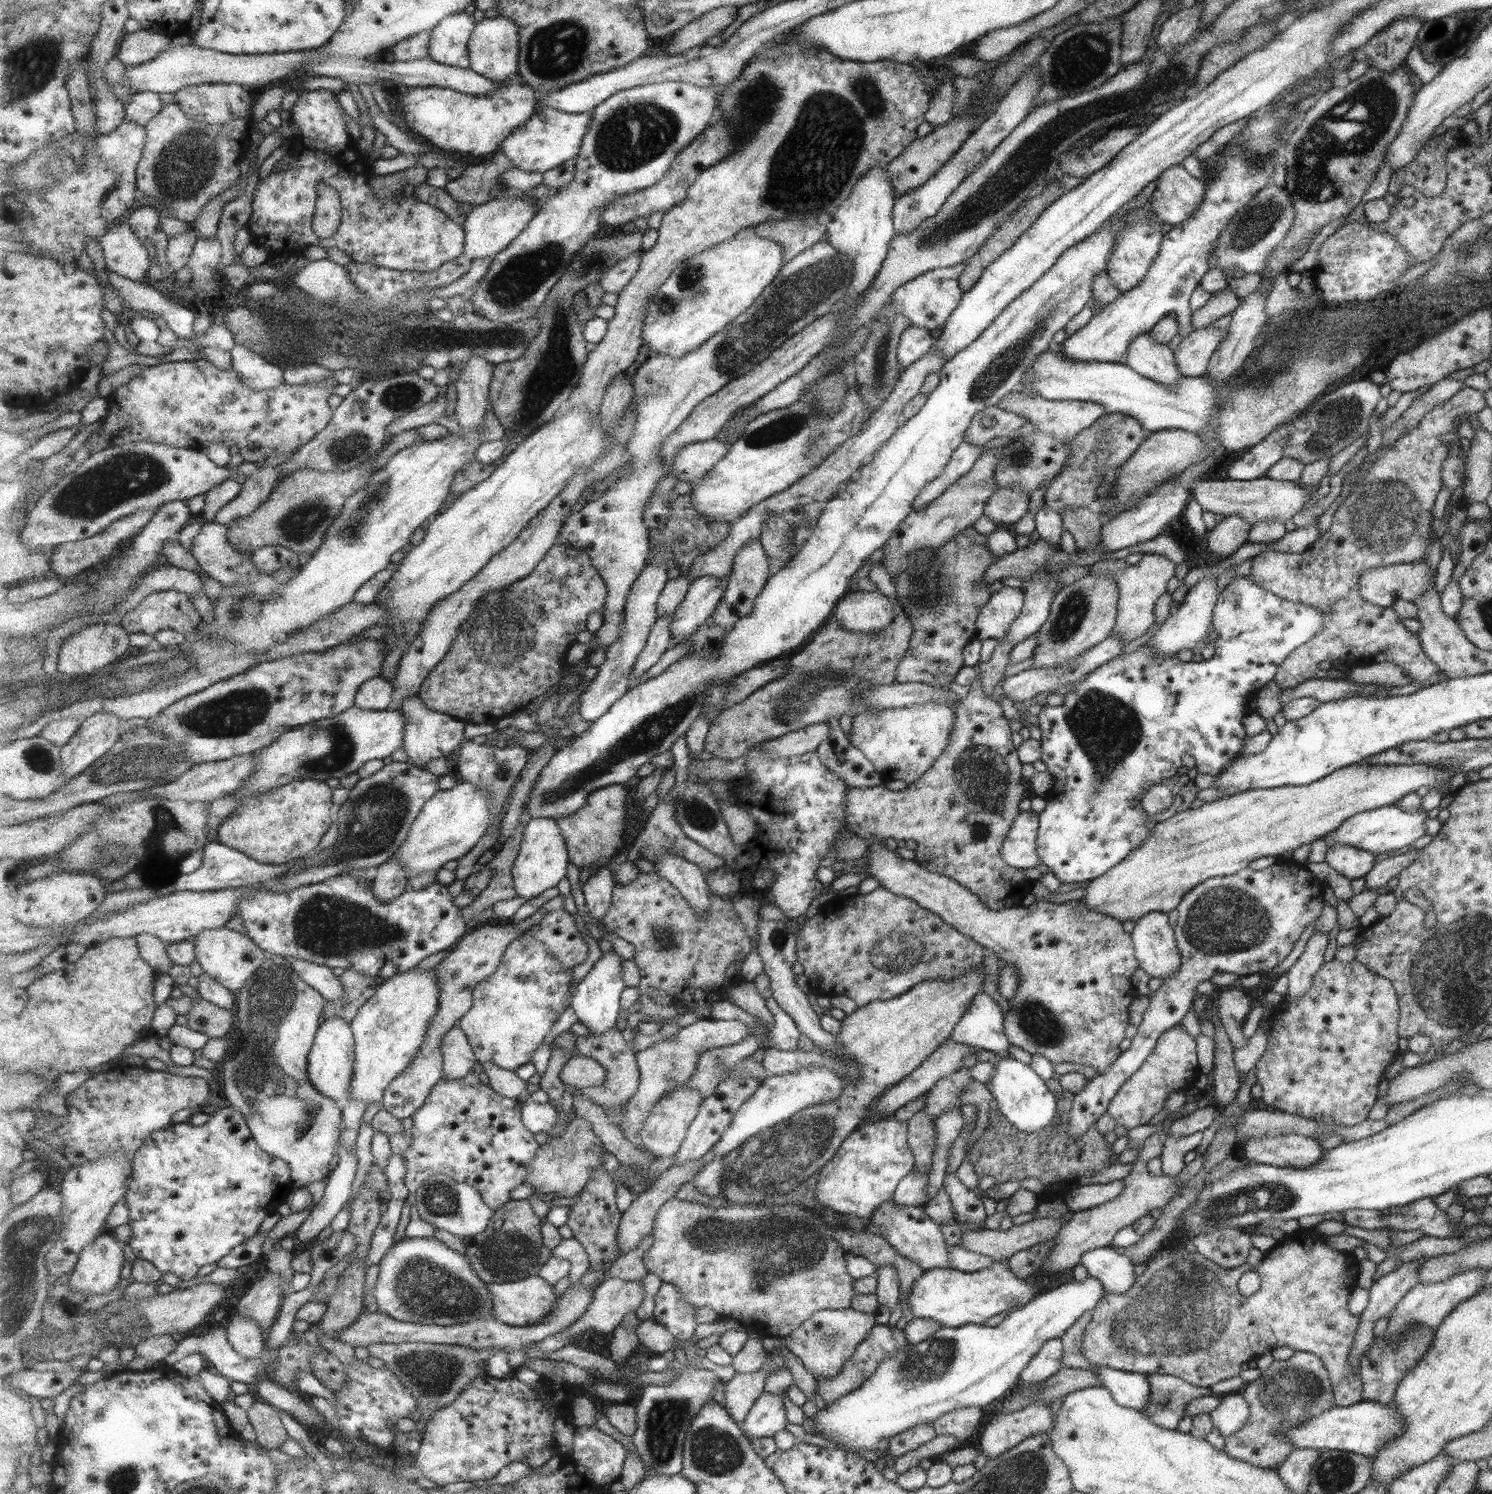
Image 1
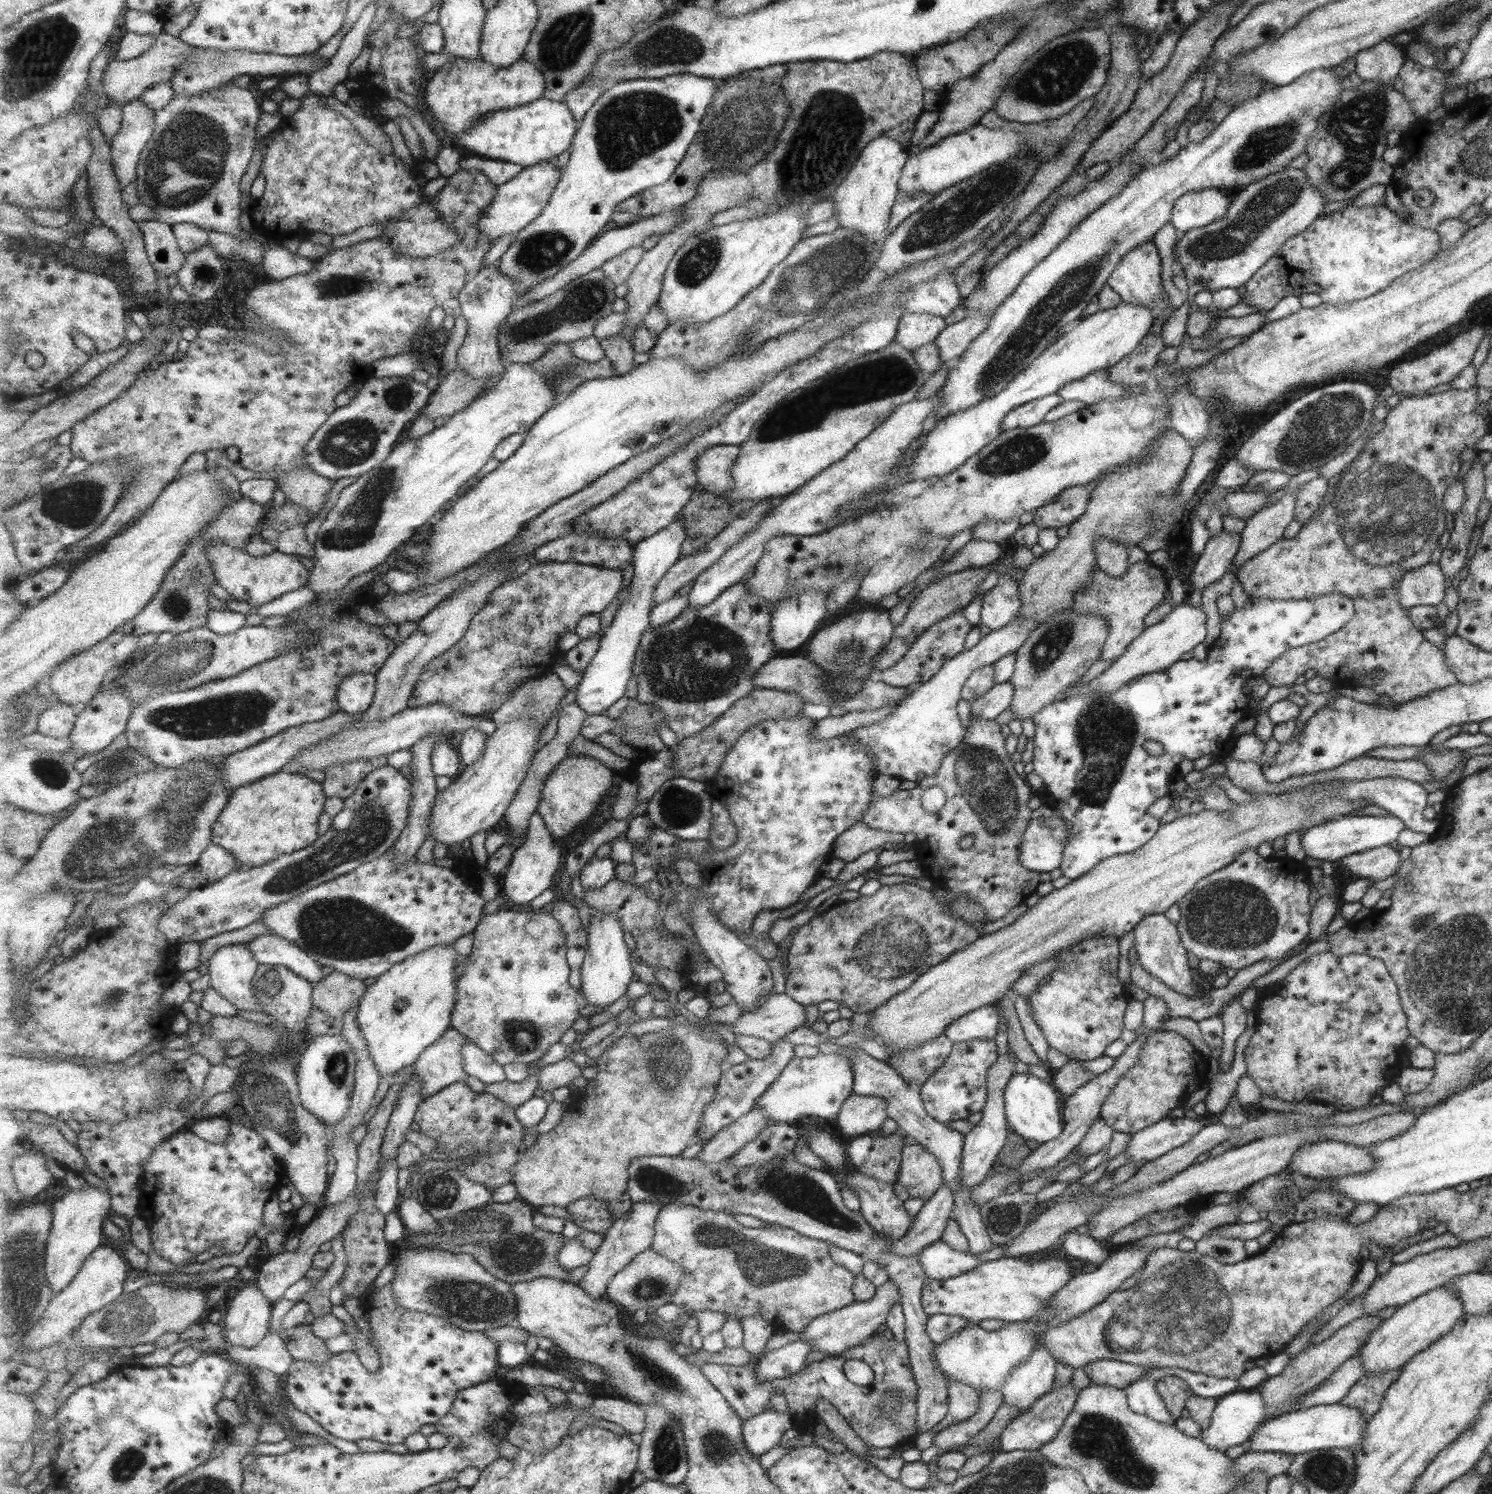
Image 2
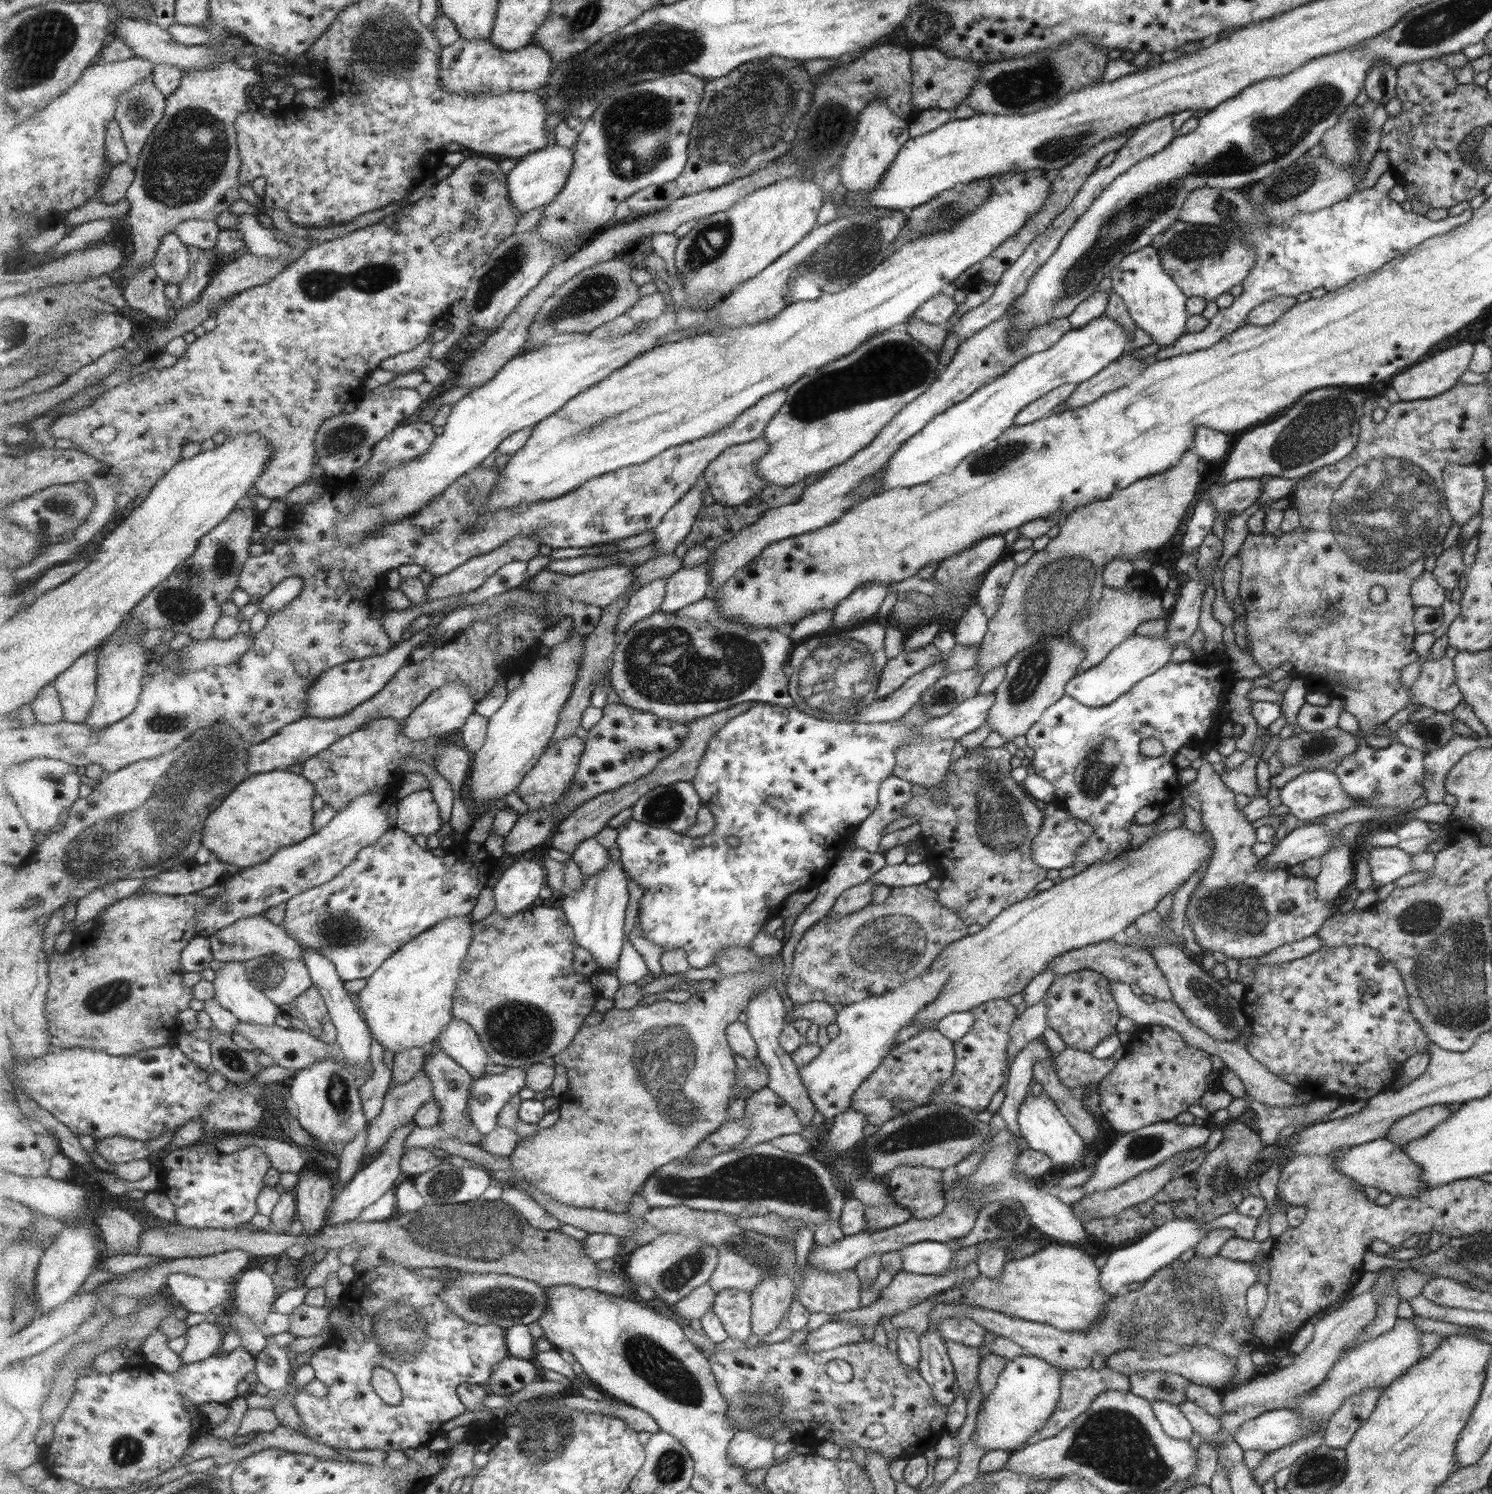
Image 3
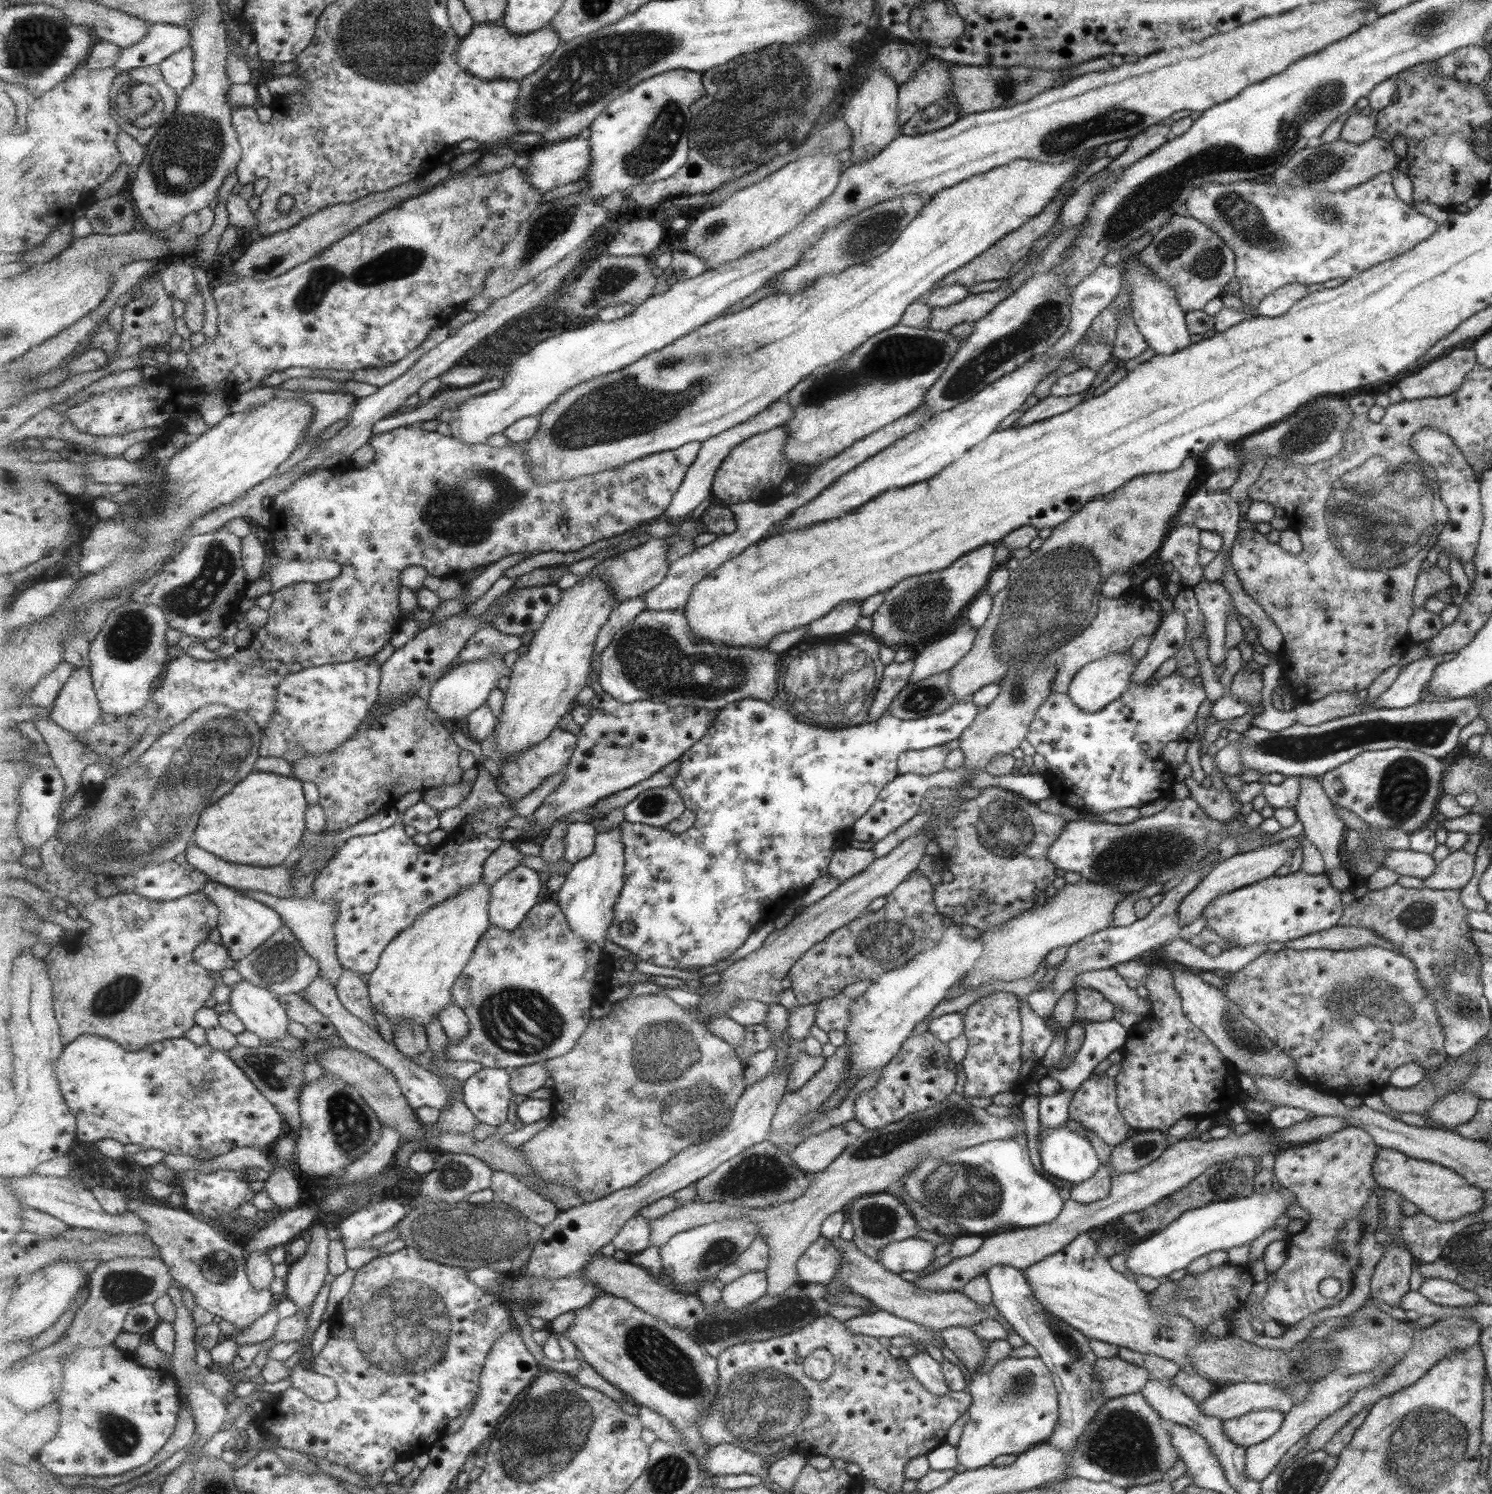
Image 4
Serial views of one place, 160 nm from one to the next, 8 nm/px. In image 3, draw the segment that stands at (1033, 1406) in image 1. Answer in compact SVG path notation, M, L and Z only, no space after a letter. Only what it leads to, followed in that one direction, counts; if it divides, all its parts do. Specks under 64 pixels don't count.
M1087 1366L1085 1368L1075 1368L1070 1371L1065 1371L1060 1375L1060 1397L1057 1399L1052 1413L1049 1414L1042 1427L1035 1429L1034 1433L1030 1434L1022 1442L1021 1446L1035 1444L1037 1441L1050 1439L1052 1436L1055 1436L1055 1434L1063 1430L1065 1425L1068 1425L1075 1417L1079 1416L1085 1409L1091 1406L1096 1394L1109 1389L1128 1391L1128 1377L1124 1376L1124 1374L1113 1372L1106 1366L1098 1370L1091 1369L1091 1367Z

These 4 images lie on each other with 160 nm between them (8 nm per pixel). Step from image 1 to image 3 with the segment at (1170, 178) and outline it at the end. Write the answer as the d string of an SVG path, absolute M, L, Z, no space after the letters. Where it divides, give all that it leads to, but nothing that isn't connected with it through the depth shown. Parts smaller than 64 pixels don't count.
M1388 170L1381 174L1372 188L1354 191L1347 198L1336 202L1327 208L1317 212L1296 212L1292 218L1284 220L1281 224L1270 224L1266 222L1260 208L1254 208L1248 203L1245 190L1242 189L1218 189L1201 188L1192 190L1184 200L1180 208L1179 219L1195 225L1230 226L1239 232L1239 240L1256 255L1253 268L1242 282L1241 293L1234 297L1229 307L1218 310L1214 317L1208 321L1208 325L1197 333L1184 332L1173 344L1160 347L1154 354L1158 360L1179 356L1180 354L1191 354L1197 350L1207 350L1214 344L1218 344L1229 334L1236 332L1244 324L1244 318L1252 309L1263 305L1265 301L1272 300L1277 296L1297 296L1302 292L1309 292L1316 288L1322 288L1325 292L1333 292L1349 285L1354 278L1373 273L1381 266L1401 257L1415 249L1429 238L1439 237L1447 234L1450 230L1460 224L1465 224L1473 214L1473 205L1466 208L1461 214L1448 216L1445 219L1431 222L1427 216L1421 216L1411 211L1403 212L1397 202L1385 198L1385 194L1395 186L1395 180Z

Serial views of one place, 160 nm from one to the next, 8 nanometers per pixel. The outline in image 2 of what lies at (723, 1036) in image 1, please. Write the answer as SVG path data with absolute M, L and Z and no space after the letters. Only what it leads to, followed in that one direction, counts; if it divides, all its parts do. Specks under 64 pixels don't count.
M786 992L774 993L752 1013L743 1012L741 1016L732 1024L732 1032L735 1038L742 1034L743 1036L754 1036L763 1040L777 1043L780 1038L786 1034L792 1033L799 1025L805 1021L805 1007L797 1004L794 998L791 998Z

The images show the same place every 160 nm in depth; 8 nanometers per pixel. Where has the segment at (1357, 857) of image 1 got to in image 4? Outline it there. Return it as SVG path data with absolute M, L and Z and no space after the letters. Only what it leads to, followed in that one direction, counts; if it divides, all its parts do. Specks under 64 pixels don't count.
M1392 850L1384 856L1383 867L1399 876L1413 876L1423 880L1435 869L1437 862L1431 854L1413 852L1412 850Z

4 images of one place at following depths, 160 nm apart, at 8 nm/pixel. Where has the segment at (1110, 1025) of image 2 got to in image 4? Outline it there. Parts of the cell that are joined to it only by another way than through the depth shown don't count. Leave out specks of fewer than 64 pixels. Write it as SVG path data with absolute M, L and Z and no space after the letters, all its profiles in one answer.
M1072 985L1072 989L1075 993L1072 1024L1084 1028L1089 1022L1105 1022L1112 1019L1114 1007L1100 991L1081 985Z

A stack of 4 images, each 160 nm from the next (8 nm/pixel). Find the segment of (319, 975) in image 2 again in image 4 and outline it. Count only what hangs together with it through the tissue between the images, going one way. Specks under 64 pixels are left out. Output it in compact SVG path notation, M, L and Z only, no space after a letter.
M210 880L203 891L210 896L212 901L216 902L218 931L222 938L222 945L227 948L234 960L247 958L249 954L265 944L267 940L284 927L284 920L278 912L269 908L269 905L237 893L237 889Z

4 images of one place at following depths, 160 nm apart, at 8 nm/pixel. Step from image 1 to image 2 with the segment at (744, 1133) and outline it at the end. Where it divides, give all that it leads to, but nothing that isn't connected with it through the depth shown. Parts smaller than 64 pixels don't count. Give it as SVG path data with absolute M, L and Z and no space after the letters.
M821 1054L811 1058L793 1058L777 1078L771 1088L757 1100L757 1106L763 1109L773 1123L789 1125L799 1122L802 1116L813 1116L817 1120L831 1120L840 1113L844 1101L851 1096L853 1090L853 1072L849 1061L842 1054Z

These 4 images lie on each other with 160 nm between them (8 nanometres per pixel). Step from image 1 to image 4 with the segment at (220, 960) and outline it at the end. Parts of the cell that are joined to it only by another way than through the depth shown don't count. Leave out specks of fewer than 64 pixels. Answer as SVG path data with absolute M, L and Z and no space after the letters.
M243 979L232 986L228 1003L232 1006L230 1009L241 1017L247 1031L269 1040L277 1040L287 1034L288 1011L265 987Z

